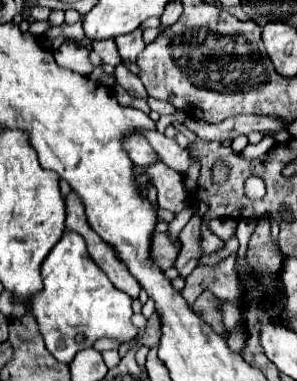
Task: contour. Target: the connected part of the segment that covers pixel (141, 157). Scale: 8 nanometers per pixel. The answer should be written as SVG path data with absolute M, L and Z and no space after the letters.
M141 133L127 135L123 139L123 149L131 157L131 161L139 167L147 167L149 163L153 163L157 159L157 153L149 147L149 143L145 141L145 137L141 137Z

